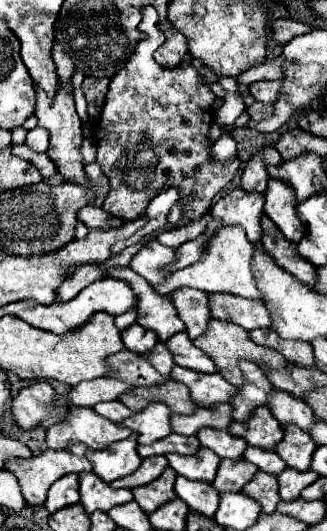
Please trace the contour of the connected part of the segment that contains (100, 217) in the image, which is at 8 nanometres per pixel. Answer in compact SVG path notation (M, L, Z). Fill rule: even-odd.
M86 206L86 208L82 208L82 210L78 212L78 220L84 222L90 230L102 230L102 224L112 222L110 218L112 218L110 214L102 212L100 208L94 208L94 206Z

